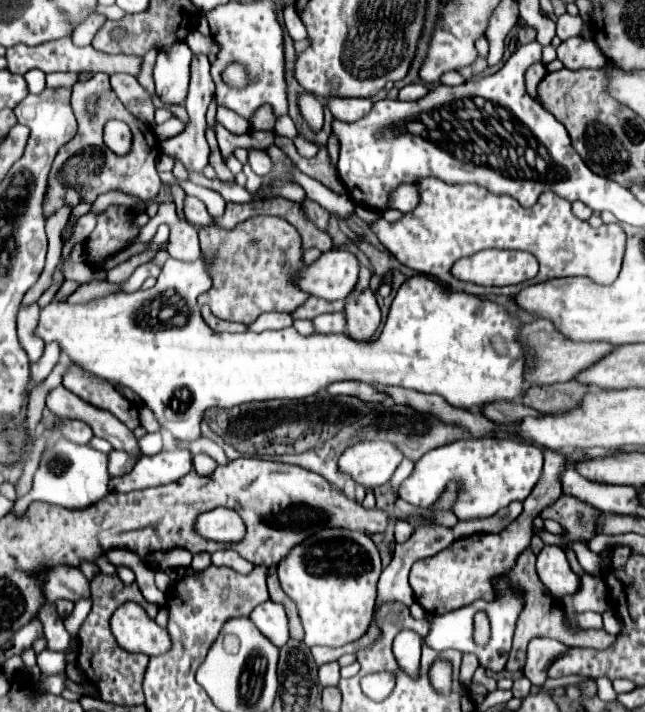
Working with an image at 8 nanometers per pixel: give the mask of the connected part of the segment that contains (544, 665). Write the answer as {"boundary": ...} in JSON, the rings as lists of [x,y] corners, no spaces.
{"boundary":[[[534,638],[528,644],[528,660],[526,660],[523,668],[523,673],[526,674],[526,678],[532,684],[542,686],[544,680],[548,678],[546,676],[548,668],[566,650],[570,650],[570,646],[560,644],[558,640],[552,640],[552,638]]]}

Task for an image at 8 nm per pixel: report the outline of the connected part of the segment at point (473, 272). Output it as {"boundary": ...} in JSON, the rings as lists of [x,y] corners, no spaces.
{"boundary":[[[482,250],[470,258],[462,258],[456,262],[451,270],[453,276],[460,280],[468,280],[468,282],[478,282],[478,284],[500,284],[506,286],[522,282],[522,280],[530,280],[534,278],[534,274],[538,272],[538,260],[522,250]]]}

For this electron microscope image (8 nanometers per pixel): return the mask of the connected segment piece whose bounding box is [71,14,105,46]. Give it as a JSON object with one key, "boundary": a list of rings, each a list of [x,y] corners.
{"boundary":[[[101,14],[90,15],[85,22],[79,25],[73,32],[71,38],[75,45],[90,45],[100,26],[104,24],[105,17]]]}

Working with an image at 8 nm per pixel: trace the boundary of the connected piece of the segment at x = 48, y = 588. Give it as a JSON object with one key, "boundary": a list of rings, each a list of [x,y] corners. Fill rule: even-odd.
{"boundary":[[[56,566],[54,570],[42,572],[39,577],[43,582],[45,598],[49,602],[58,599],[78,602],[80,598],[90,598],[90,582],[76,568]]]}

